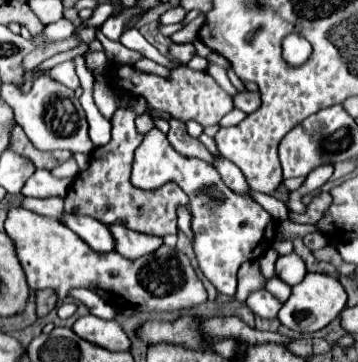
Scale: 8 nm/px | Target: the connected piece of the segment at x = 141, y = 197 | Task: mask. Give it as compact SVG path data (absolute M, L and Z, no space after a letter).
M130 97L130 107L116 109L112 123L112 139L110 143L96 147L90 153L88 169L80 171L76 179L72 181L66 199L64 199L64 211L72 215L88 215L94 217L106 225L124 225L132 231L166 237L178 233L176 227L176 205L186 205L188 197L176 183L166 183L158 189L144 191L130 183L132 163L134 163L134 151L142 143L142 135L134 127L134 119L148 111L148 103L144 97Z

